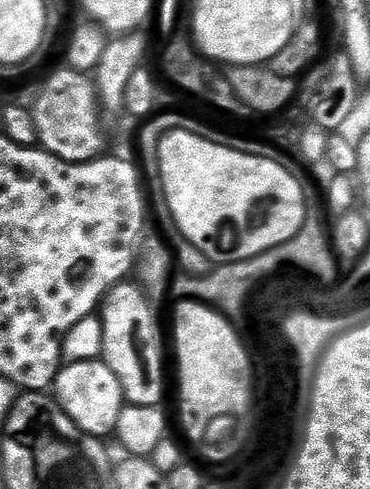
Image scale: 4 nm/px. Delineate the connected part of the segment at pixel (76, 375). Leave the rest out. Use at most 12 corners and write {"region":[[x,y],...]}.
{"region":[[99,359],[67,363],[53,398],[92,437],[110,436],[125,405]]}

